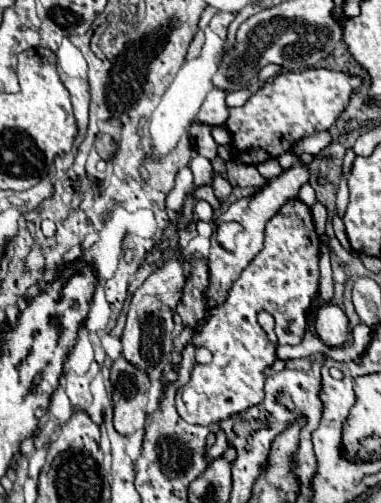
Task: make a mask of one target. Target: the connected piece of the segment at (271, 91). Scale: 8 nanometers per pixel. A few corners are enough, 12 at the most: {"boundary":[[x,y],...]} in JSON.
{"boundary":[[278,74],[228,108],[232,160],[258,166],[336,124],[360,76]]}

